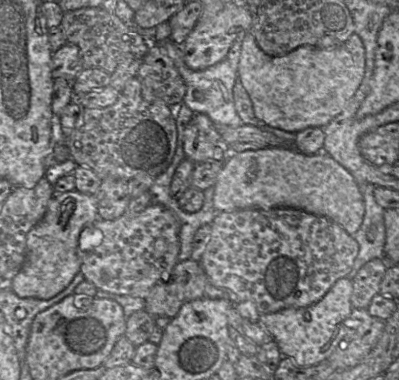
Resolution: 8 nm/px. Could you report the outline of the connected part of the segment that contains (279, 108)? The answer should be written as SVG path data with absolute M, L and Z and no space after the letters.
M248 32L242 42L238 77L252 101L254 114L259 120L271 127L298 133L309 127L323 129L342 113L364 78L365 65L364 44L355 33L344 44L332 49L303 45L284 56L271 57L261 50L254 35Z

